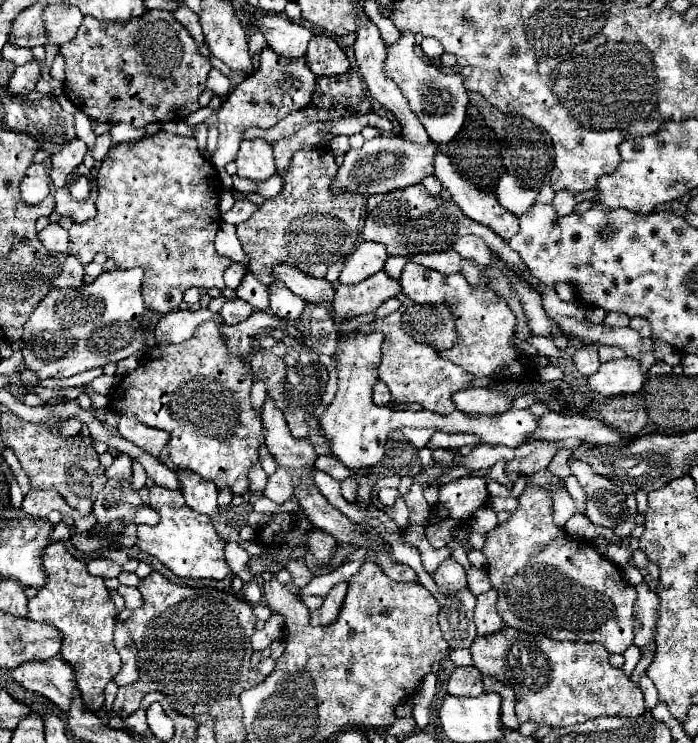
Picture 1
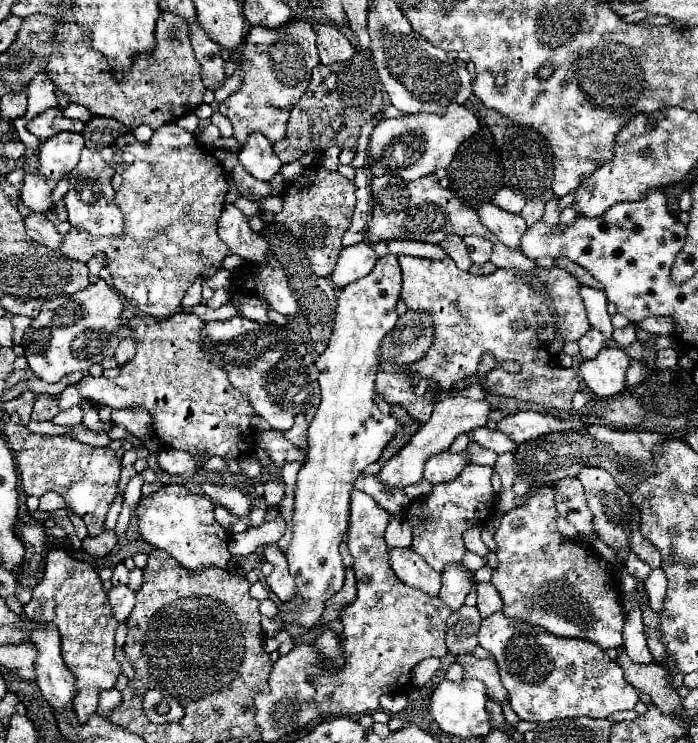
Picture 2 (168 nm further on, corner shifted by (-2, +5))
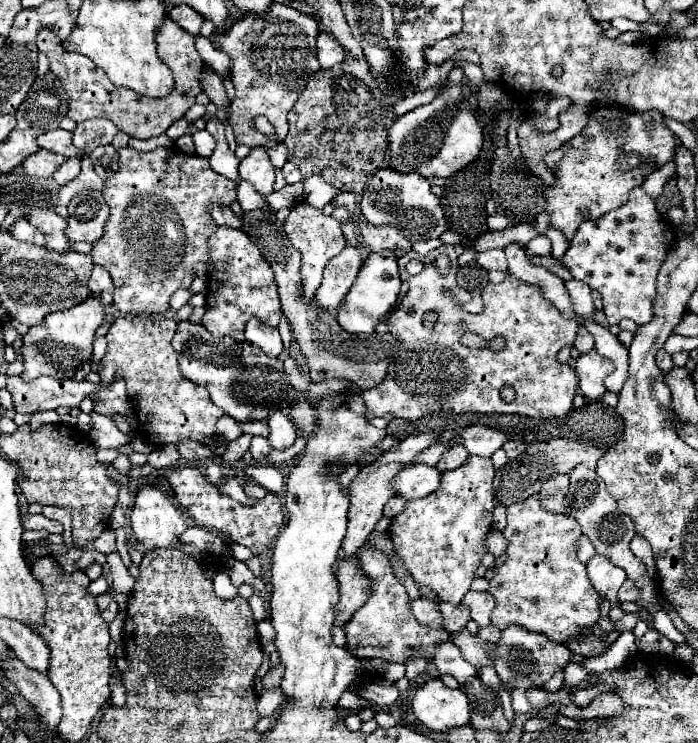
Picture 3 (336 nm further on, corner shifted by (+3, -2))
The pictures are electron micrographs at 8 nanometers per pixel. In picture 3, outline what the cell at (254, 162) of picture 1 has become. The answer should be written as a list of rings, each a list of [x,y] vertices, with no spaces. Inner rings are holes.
[[[253,148],[239,164],[239,176],[255,186],[259,194],[271,194],[275,182],[275,168],[265,148]]]

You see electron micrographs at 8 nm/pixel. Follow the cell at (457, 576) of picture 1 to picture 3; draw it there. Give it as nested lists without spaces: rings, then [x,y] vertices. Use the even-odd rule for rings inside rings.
[[[439,602],[439,610],[443,614],[443,628],[453,632],[459,632],[469,622],[469,606],[465,604],[451,604],[451,602]]]

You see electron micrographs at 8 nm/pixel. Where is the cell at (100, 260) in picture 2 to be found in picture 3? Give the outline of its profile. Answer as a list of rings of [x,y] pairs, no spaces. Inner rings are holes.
[[[95,266],[93,268],[93,274],[89,278],[89,290],[91,292],[103,292],[103,290],[113,290],[113,282],[111,282],[111,276],[109,272],[103,268],[103,266]]]

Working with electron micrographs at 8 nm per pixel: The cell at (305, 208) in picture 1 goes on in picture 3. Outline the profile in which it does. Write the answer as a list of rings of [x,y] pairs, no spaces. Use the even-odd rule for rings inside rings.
[[[299,202],[297,206],[291,208],[291,214],[285,220],[285,232],[289,236],[289,240],[293,242],[293,246],[301,252],[301,276],[303,276],[303,296],[305,300],[311,300],[321,284],[321,276],[323,276],[323,268],[325,264],[337,256],[345,246],[345,236],[341,232],[341,222],[335,220],[333,216],[323,214],[319,208],[309,206],[307,202]]]

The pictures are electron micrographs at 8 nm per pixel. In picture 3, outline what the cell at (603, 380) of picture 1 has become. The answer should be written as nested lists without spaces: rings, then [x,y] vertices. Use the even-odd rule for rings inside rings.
[[[591,350],[577,358],[575,370],[579,376],[579,388],[581,388],[583,396],[589,400],[599,400],[607,392],[603,382],[615,370],[615,364],[603,356],[599,356],[595,350]]]

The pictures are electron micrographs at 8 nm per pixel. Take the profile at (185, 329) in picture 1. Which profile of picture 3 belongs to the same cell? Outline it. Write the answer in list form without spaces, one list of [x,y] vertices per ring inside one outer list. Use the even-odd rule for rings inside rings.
[[[217,228],[209,238],[211,262],[215,270],[209,274],[207,284],[207,312],[201,324],[213,336],[233,336],[236,342],[244,342],[244,328],[251,316],[261,318],[269,326],[277,326],[281,320],[281,304],[273,272],[259,248],[241,230]]]

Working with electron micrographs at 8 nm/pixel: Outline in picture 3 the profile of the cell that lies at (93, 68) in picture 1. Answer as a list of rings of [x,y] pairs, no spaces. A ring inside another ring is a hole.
[[[165,20],[163,26],[157,30],[157,54],[159,58],[171,68],[173,78],[175,78],[175,88],[171,94],[163,98],[149,98],[143,94],[137,94],[127,88],[117,88],[111,84],[101,68],[97,68],[89,58],[77,54],[77,52],[67,52],[61,46],[61,40],[55,36],[51,28],[41,28],[37,36],[37,48],[43,52],[49,60],[49,70],[55,74],[55,78],[61,82],[65,94],[67,94],[67,116],[81,124],[91,118],[107,118],[115,122],[115,126],[129,134],[131,138],[147,140],[153,136],[163,134],[175,120],[183,118],[185,112],[195,104],[197,94],[201,92],[199,86],[199,74],[203,68],[203,60],[199,52],[195,50],[195,38],[185,32],[181,26],[173,24],[171,20]]]

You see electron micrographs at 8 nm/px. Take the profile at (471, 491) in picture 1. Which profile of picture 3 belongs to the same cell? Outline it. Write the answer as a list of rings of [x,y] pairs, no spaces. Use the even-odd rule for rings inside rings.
[[[471,456],[467,464],[463,464],[457,470],[443,472],[441,474],[441,488],[425,498],[411,500],[405,504],[405,510],[391,520],[389,534],[395,544],[395,550],[405,560],[407,570],[415,578],[415,584],[419,588],[433,590],[439,600],[449,600],[453,604],[461,602],[463,596],[469,592],[471,582],[475,578],[475,570],[481,564],[481,558],[487,554],[485,550],[485,536],[491,530],[491,518],[495,508],[493,498],[493,464],[491,458]]]

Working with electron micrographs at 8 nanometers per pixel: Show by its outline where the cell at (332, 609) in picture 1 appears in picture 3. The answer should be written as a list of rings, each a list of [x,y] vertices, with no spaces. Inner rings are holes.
[[[355,556],[347,560],[339,560],[337,568],[333,568],[339,582],[339,604],[335,606],[335,626],[343,626],[351,614],[365,604],[371,592],[371,582],[361,572]]]

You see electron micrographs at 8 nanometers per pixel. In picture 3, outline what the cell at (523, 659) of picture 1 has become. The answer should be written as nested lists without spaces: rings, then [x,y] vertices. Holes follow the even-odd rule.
[[[515,624],[501,630],[501,638],[497,642],[493,642],[493,646],[495,646],[493,648],[493,668],[497,670],[503,684],[511,684],[509,694],[511,694],[515,714],[529,714],[533,718],[555,722],[561,716],[563,704],[551,702],[551,704],[543,706],[541,710],[533,710],[527,694],[529,694],[531,688],[543,688],[545,682],[549,682],[555,672],[563,670],[571,662],[573,652],[563,644],[555,644],[555,642],[547,640],[543,634],[529,632],[521,626],[515,626]]]

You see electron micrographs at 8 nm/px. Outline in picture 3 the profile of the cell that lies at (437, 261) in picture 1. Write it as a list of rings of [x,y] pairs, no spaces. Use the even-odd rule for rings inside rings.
[[[359,218],[359,232],[361,232],[361,236],[371,252],[383,252],[383,250],[409,252],[409,250],[413,250],[409,240],[401,238],[393,228],[385,228],[385,226],[369,228],[363,218]]]

